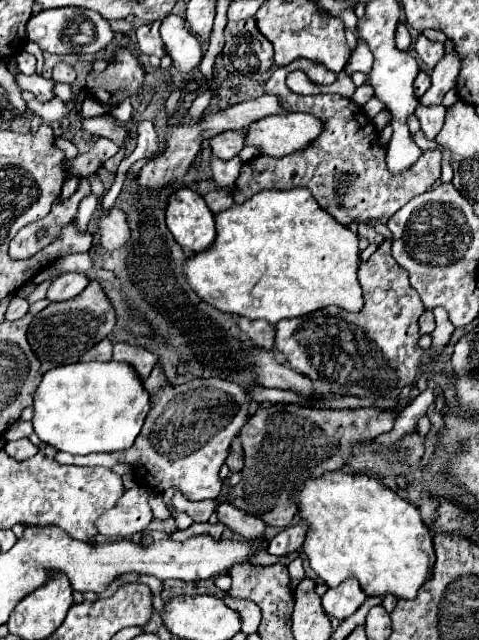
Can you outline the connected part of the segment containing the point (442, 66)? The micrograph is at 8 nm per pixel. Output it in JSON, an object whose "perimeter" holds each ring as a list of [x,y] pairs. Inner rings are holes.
{"perimeter":[[[455,51],[445,55],[437,63],[437,67],[431,73],[431,87],[425,91],[423,97],[419,97],[421,105],[425,105],[425,107],[441,105],[445,93],[455,87],[455,79],[459,75],[459,63],[461,63],[461,59],[459,59],[459,55]]]}

